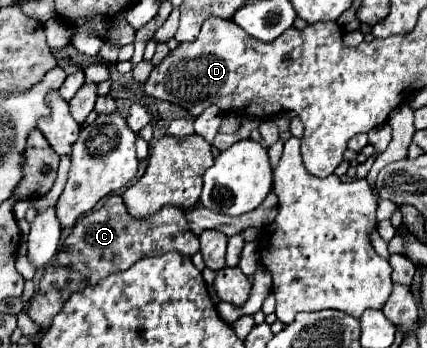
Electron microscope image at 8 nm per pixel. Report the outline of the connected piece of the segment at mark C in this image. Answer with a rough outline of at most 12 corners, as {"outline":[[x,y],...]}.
{"outline":[[113,194],[85,214],[27,306],[47,328],[71,294],[141,258],[199,252],[183,208],[143,220]]}

